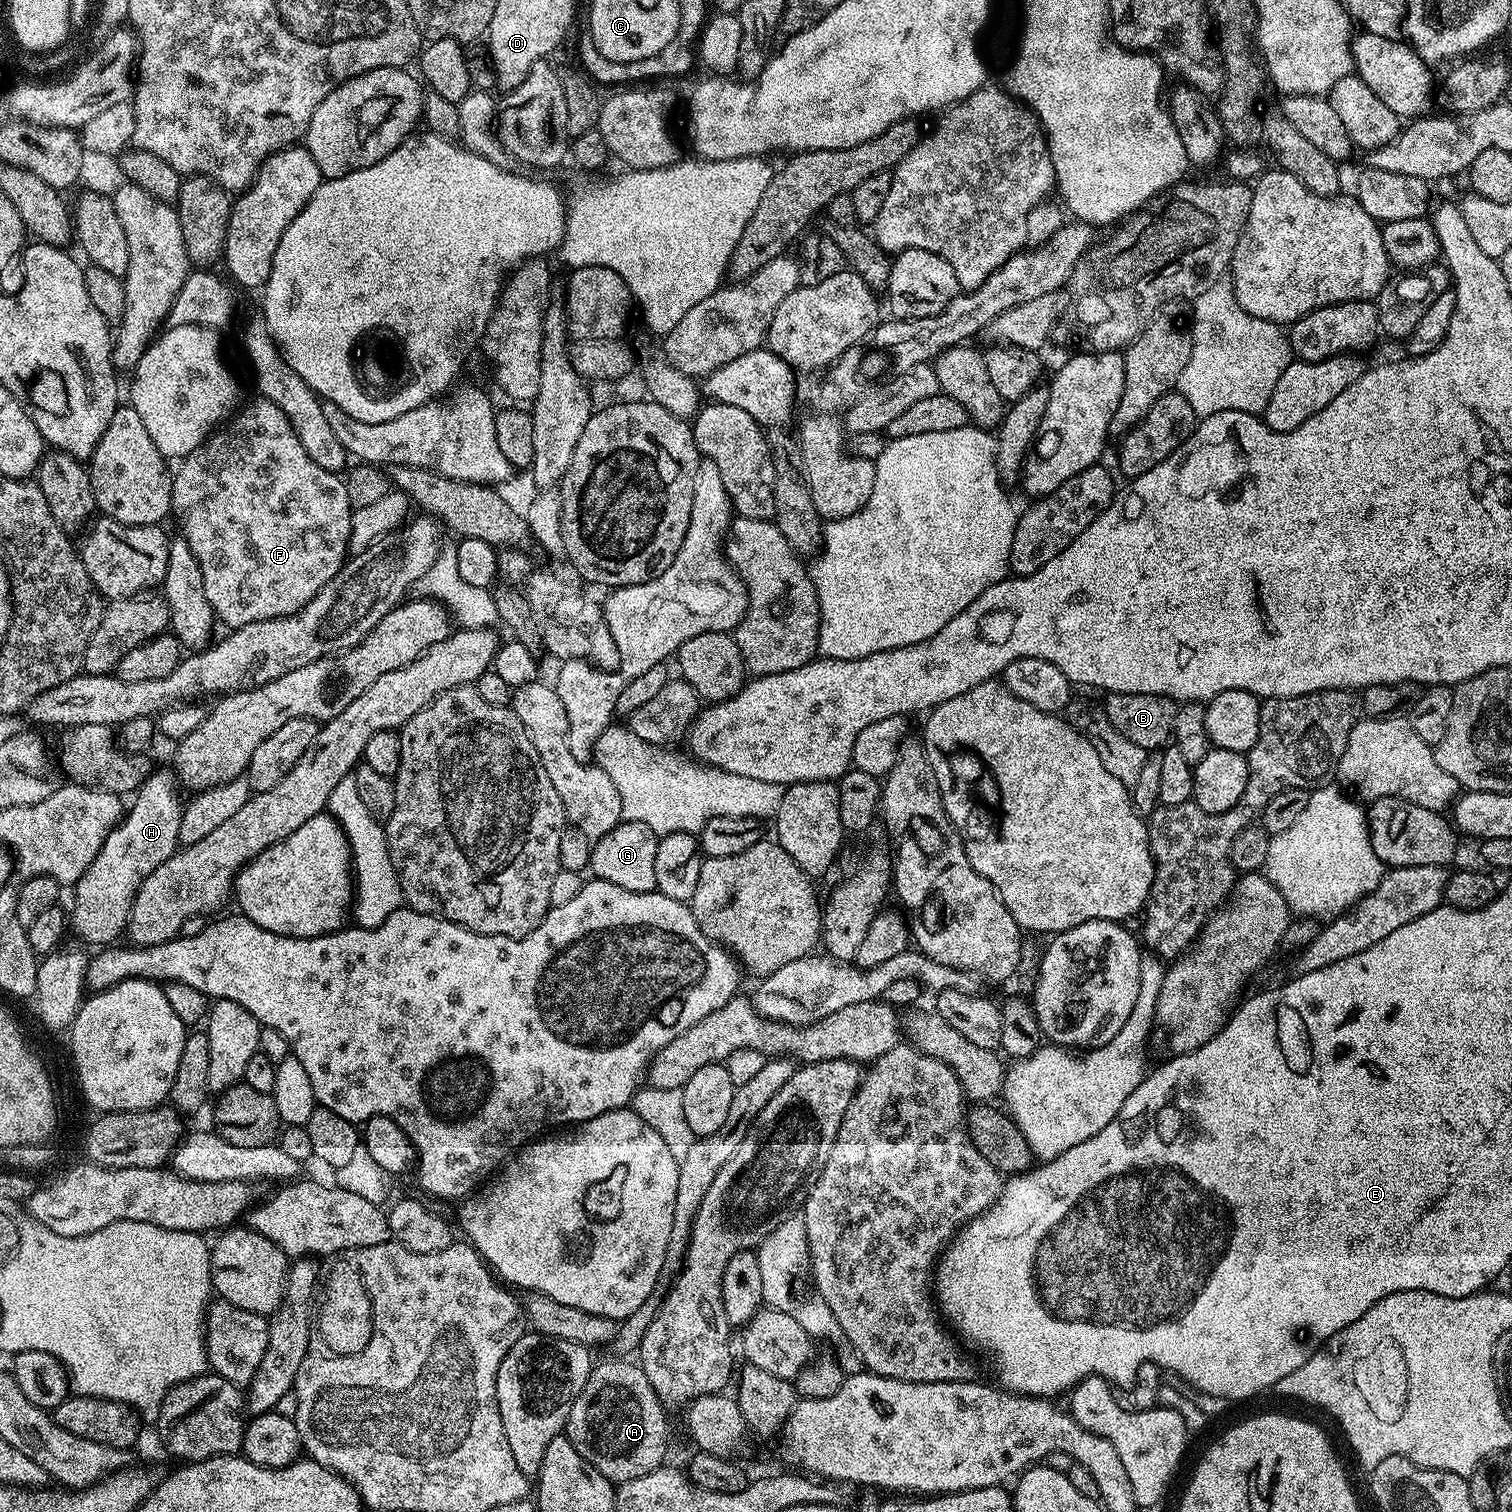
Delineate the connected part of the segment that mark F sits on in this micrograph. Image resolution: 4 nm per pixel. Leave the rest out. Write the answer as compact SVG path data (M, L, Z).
M256 398L253 404L246 404L223 427L213 432L195 452L183 457L179 461L180 469L177 472L175 469L172 476L171 515L176 516L177 522L180 523L179 535L183 536L184 541L188 543L190 550L194 552L194 558L198 560L198 566L202 568L202 586L206 590L206 598L210 598L210 606L214 610L216 619L221 625L224 623L225 629L228 630L241 628L250 622L282 618L302 610L302 606L306 606L336 577L349 555L348 539L353 510L343 479L335 472L322 470L322 466L318 466L318 462L314 462L314 458L310 458L310 454L302 450L302 442L298 442L298 434L294 434L294 426L290 426L286 414L282 414L278 406L274 406L272 402L263 398Z

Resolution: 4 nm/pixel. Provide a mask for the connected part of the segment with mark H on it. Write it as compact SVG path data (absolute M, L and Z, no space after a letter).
M153 771L152 775L136 789L134 793L136 801L133 802L132 809L129 812L127 809L123 813L120 823L105 838L94 862L90 862L90 866L82 874L82 878L74 885L76 897L72 900L72 912L70 908L70 928L73 933L76 931L88 944L108 946L119 941L116 940L119 936L125 935L128 927L128 915L140 889L140 883L155 868L162 866L162 862L166 862L166 858L170 858L178 850L180 819L184 813L184 804L182 799L180 800L181 789L178 787L177 777L171 771L168 772Z

